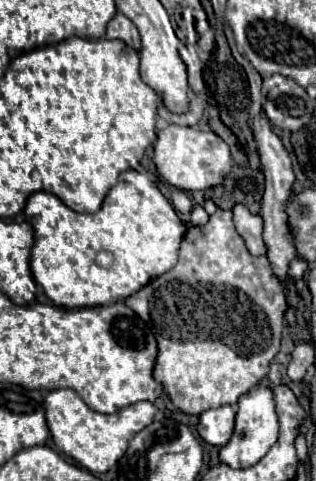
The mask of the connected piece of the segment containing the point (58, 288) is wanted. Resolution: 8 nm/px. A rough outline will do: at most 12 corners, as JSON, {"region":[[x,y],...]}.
{"region":[[126,170],[94,214],[34,192],[32,276],[64,308],[132,296],[186,224]]}

